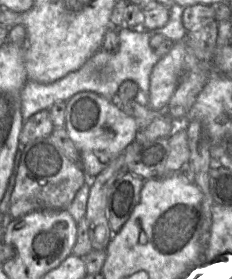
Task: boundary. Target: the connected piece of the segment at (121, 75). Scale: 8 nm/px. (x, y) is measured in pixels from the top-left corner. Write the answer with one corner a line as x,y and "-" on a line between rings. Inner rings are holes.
123,27
118,30
119,47
115,52
101,48
78,70
67,74
65,77
48,84
27,81
21,92
21,114
25,122
34,114
49,110
58,102
67,102
74,95
81,92
94,92
109,100
117,94
123,82
132,80
139,86
135,100
142,106
150,107
149,92
151,74
160,58
150,47
149,41
156,35
153,31

